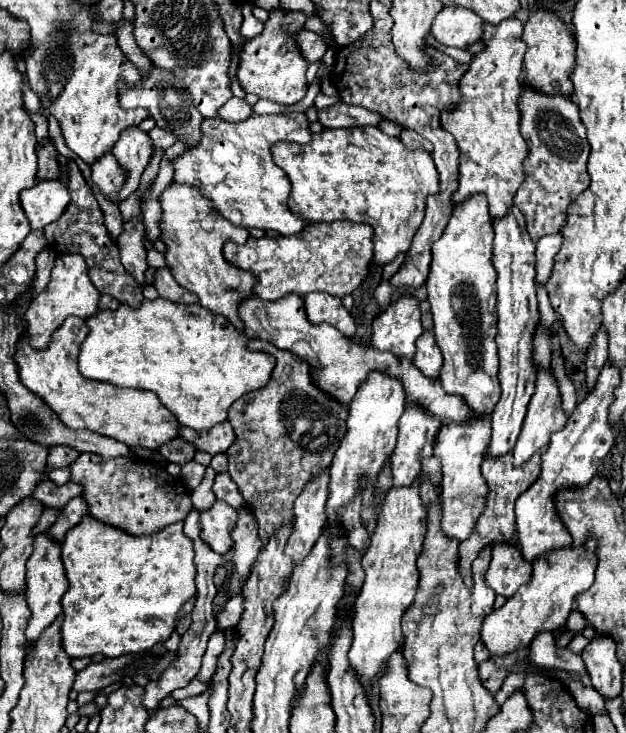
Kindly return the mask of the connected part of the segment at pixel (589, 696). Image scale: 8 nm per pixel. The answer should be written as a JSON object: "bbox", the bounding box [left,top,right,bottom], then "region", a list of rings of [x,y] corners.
{"bbox":[566,679,606,715],"region":[[[572,679],[570,683],[566,683],[566,689],[574,695],[576,703],[578,703],[580,707],[588,709],[592,715],[606,711],[606,707],[604,707],[604,699],[598,695],[596,689],[586,687],[586,685],[582,685],[580,681],[574,681],[574,679]]]}

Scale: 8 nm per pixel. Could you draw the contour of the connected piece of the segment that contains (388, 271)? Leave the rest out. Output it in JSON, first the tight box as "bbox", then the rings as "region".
{"bbox":[382,253,406,280],"region":[[[400,253],[392,263],[389,263],[383,267],[382,280],[390,280],[391,277],[398,272],[402,263],[404,262],[406,253]]]}

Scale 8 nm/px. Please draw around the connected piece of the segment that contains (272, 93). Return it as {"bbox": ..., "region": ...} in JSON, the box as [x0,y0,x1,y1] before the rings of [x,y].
{"bbox":[238,7,308,105],"region":[[[278,7],[276,11],[270,13],[264,33],[250,39],[244,45],[244,51],[240,57],[238,79],[246,93],[252,93],[258,99],[268,99],[280,105],[294,105],[304,99],[308,91],[308,79],[306,79],[308,61],[304,59],[294,39],[294,35],[304,29],[304,23],[306,23],[306,17],[300,11],[286,11]]]}

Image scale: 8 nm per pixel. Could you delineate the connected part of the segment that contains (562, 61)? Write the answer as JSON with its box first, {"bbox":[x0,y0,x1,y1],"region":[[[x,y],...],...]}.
{"bbox":[522,9,576,93],"region":[[[536,9],[524,25],[522,41],[526,43],[524,55],[524,75],[522,83],[544,93],[572,93],[572,71],[576,67],[576,37],[568,25],[554,13],[546,9]]]}

